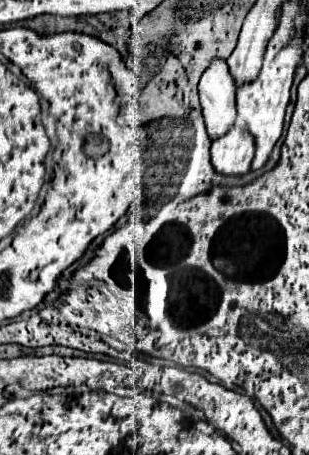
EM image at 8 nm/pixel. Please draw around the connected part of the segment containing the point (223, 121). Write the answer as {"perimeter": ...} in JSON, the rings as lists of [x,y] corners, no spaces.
{"perimeter":[[[212,59],[200,77],[198,91],[210,139],[214,139],[214,135],[224,135],[236,121],[236,81],[224,59]]]}

